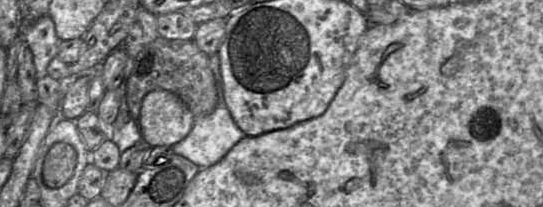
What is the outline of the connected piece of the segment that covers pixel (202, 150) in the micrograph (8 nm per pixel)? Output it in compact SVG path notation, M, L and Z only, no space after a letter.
M218 85L217 96L218 103L215 110L207 116L195 118L189 134L171 147L174 154L189 159L199 168L207 168L218 163L241 139L247 136L237 126L226 106L222 85Z

